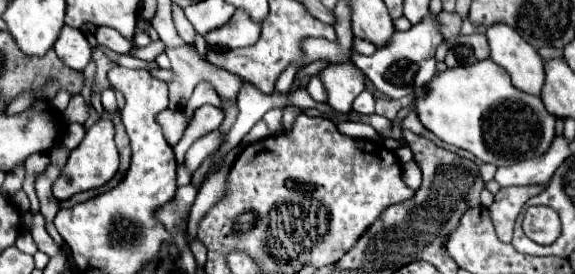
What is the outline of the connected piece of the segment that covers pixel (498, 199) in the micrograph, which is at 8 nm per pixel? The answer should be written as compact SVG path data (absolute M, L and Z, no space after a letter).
M507 186L495 194L495 200L489 206L489 210L491 210L491 218L493 218L493 224L501 242L511 242L513 224L523 204L531 196L537 196L543 188L545 186Z

